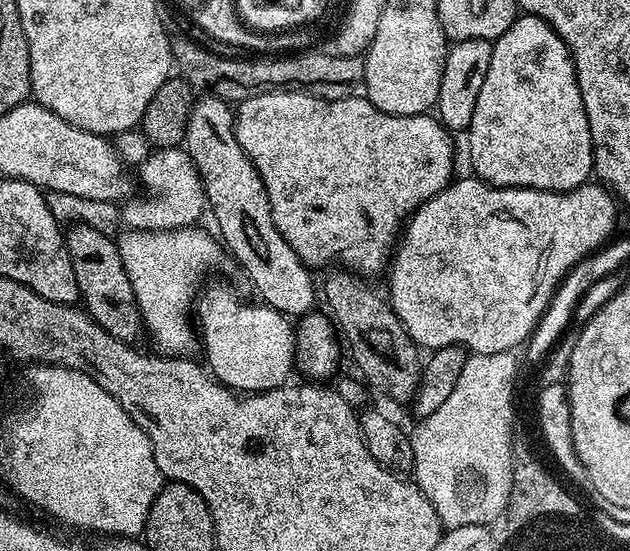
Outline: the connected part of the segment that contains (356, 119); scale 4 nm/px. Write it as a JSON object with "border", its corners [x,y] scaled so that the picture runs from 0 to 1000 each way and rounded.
{"border":[[[475,163],[408,165],[405,171],[383,180],[378,194],[371,203],[378,265],[384,265],[387,278],[400,289],[400,299],[405,301],[416,323],[429,367],[435,410],[441,410],[448,432],[454,432],[454,439],[460,439],[467,461],[492,490],[514,486],[519,479],[533,479],[527,483],[538,483],[554,495],[570,497],[578,505],[597,501],[603,492],[605,499],[617,485],[619,466],[632,441],[632,430],[637,426],[638,408],[643,401],[678,363],[689,359],[700,345],[711,339],[721,325],[721,314],[717,314],[717,254],[721,254],[721,247],[690,209],[621,211],[611,203],[602,203],[589,185],[571,171],[560,171],[541,181],[514,181],[511,176],[497,174],[489,165]]]}

